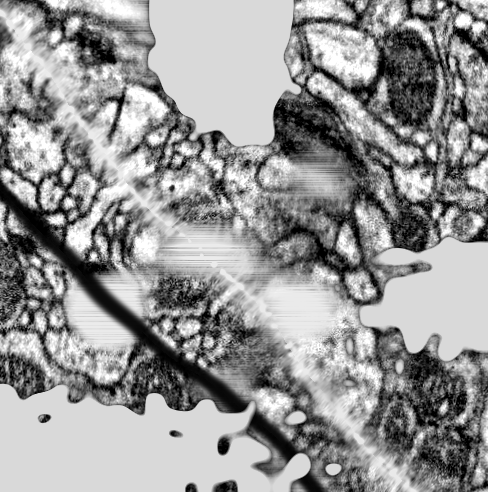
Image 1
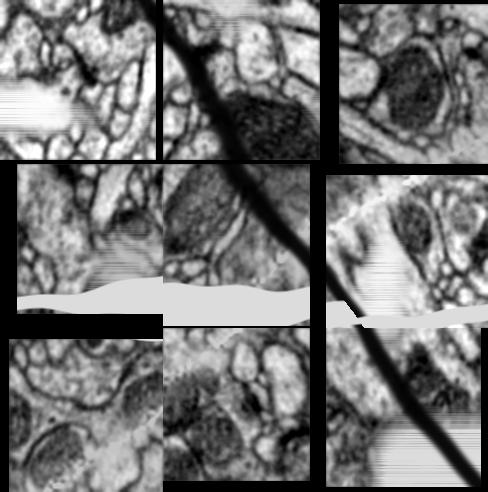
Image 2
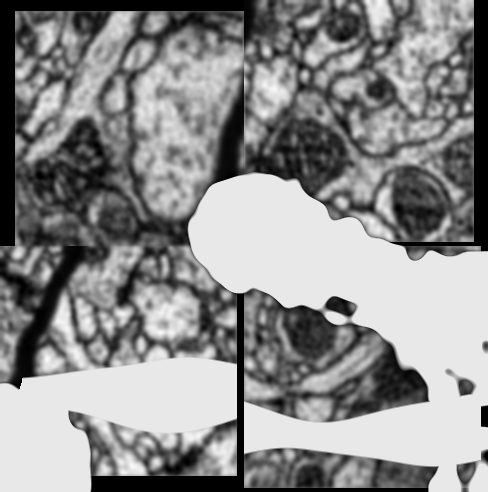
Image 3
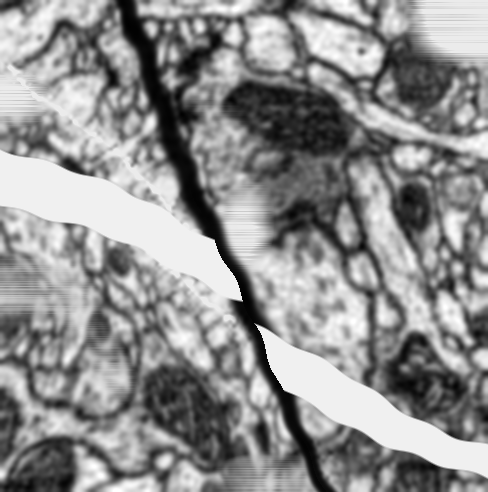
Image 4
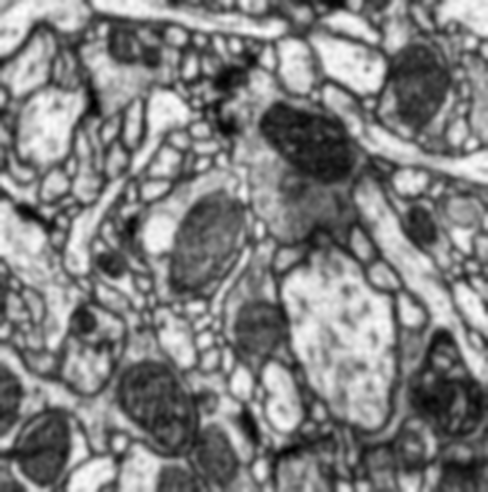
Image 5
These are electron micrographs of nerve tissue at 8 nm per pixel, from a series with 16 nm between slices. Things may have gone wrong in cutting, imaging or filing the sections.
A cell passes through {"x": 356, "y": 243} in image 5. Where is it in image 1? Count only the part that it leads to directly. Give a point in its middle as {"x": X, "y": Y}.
{"x": 347, "y": 246}

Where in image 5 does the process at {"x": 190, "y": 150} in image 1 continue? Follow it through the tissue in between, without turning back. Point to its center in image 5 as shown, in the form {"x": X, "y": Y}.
{"x": 201, "y": 146}

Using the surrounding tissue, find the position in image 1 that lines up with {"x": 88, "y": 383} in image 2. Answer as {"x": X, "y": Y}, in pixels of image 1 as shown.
{"x": 100, "y": 358}

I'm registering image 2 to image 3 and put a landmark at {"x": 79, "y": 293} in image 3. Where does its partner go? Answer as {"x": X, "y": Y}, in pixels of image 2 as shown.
{"x": 133, "y": 57}

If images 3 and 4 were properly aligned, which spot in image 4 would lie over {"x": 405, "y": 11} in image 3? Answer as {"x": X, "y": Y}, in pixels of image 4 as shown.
{"x": 76, "y": 239}

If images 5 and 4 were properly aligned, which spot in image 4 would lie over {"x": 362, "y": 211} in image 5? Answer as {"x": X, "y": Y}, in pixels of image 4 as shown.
{"x": 355, "y": 184}

